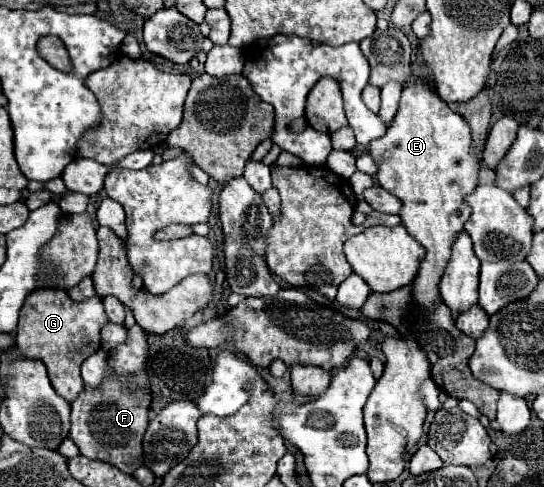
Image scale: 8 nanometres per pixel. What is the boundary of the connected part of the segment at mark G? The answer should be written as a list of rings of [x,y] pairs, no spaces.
[[[36,289],[26,297],[16,329],[16,347],[28,359],[38,359],[46,365],[52,387],[68,403],[84,389],[80,365],[100,347],[100,329],[108,323],[100,297],[86,301],[72,301],[58,289]]]

